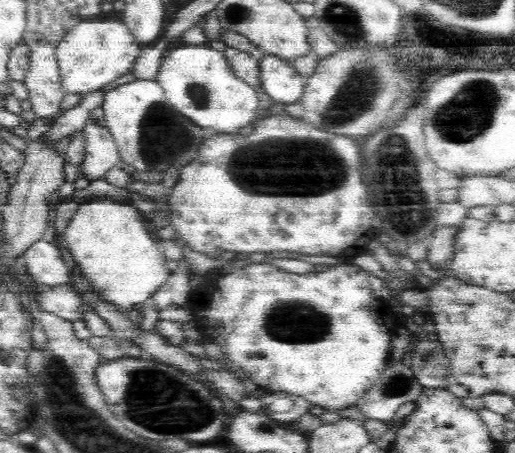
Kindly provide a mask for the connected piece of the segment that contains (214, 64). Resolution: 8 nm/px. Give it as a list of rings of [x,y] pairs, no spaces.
[[[208,43],[183,44],[165,51],[155,79],[172,108],[197,125],[209,127],[207,133],[235,133],[249,126],[262,108],[262,88],[255,88],[237,77],[224,52],[211,48]]]

